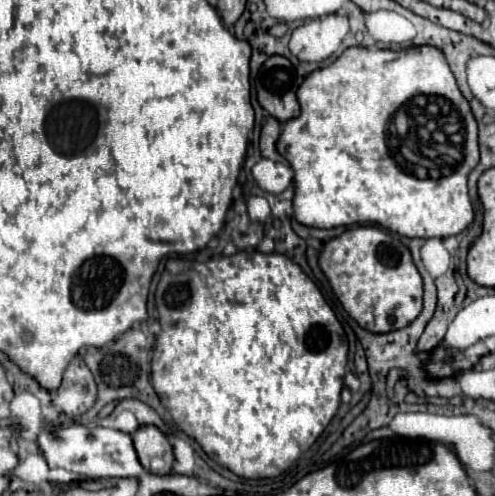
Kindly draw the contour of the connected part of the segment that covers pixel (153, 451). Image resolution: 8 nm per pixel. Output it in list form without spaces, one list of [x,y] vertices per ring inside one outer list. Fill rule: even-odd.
[[[141,426],[133,434],[133,444],[139,456],[139,462],[153,474],[167,476],[173,468],[173,448],[165,434],[161,434],[155,426]]]

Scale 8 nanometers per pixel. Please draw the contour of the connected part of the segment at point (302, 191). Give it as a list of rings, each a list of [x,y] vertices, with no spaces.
[[[361,46],[347,48],[331,66],[319,68],[305,76],[303,84],[297,90],[301,104],[301,114],[283,124],[281,136],[277,140],[277,152],[289,160],[293,168],[293,216],[299,224],[313,228],[335,228],[351,224],[379,224],[391,232],[397,232],[407,238],[447,238],[465,230],[473,220],[473,208],[467,194],[467,176],[479,162],[479,144],[477,144],[477,122],[469,108],[469,102],[457,88],[455,76],[441,50],[433,46],[413,46],[403,50],[369,50]]]

